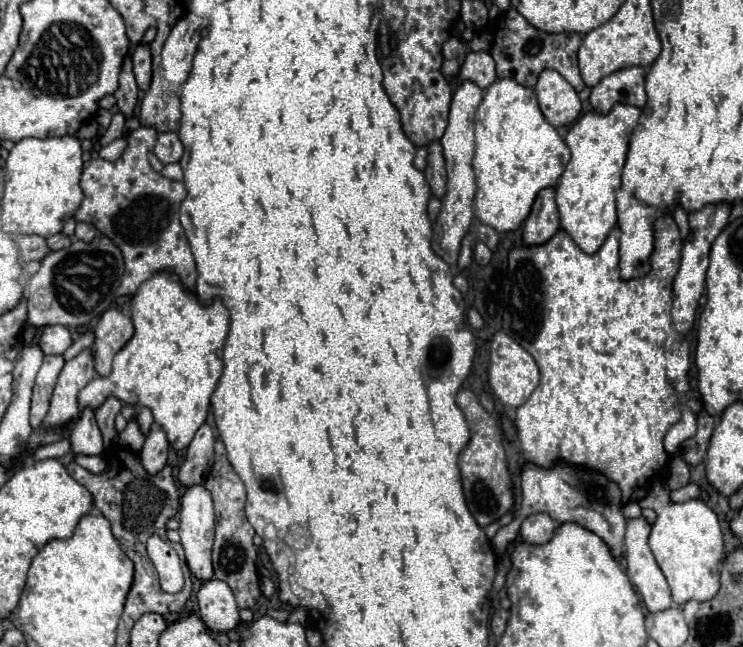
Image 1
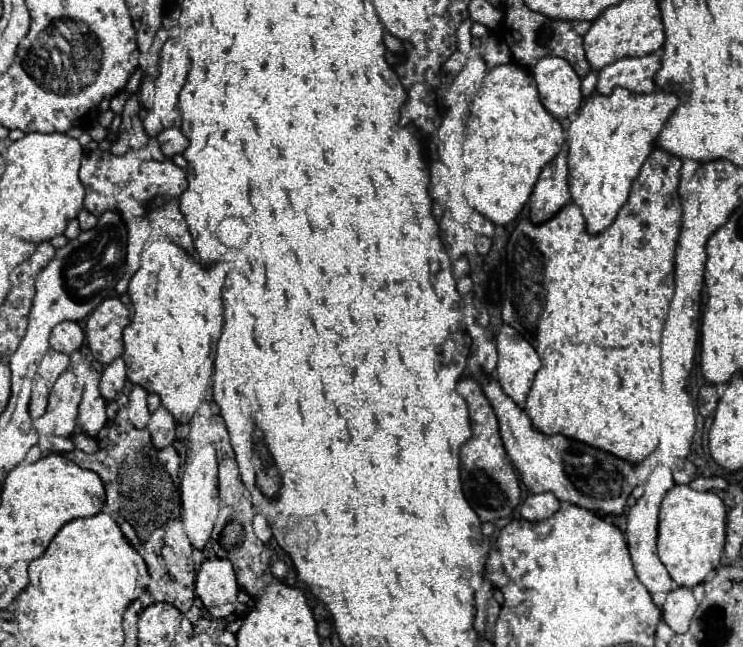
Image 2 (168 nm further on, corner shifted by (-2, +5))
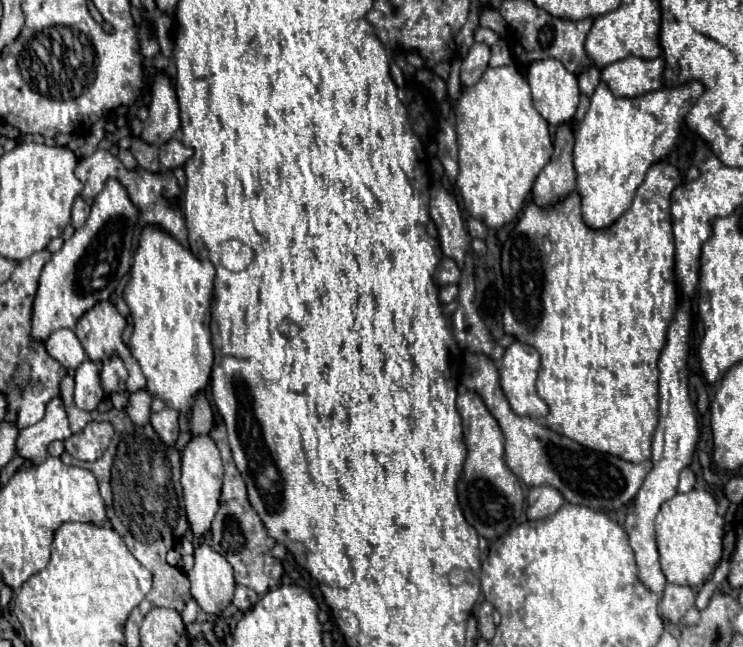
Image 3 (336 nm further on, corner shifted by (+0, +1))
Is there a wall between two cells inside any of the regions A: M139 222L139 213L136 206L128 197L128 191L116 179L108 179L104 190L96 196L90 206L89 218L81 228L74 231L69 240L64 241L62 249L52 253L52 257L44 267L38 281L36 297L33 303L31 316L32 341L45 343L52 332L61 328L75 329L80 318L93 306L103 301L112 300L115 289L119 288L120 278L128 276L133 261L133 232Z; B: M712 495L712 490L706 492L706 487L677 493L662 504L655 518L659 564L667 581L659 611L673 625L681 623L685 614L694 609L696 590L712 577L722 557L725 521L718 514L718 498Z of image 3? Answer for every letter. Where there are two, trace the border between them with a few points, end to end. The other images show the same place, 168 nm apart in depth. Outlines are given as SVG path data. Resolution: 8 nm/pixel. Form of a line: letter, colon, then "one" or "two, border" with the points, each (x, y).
A: one
B: two, border (667, 583), (689, 585), (695, 590)

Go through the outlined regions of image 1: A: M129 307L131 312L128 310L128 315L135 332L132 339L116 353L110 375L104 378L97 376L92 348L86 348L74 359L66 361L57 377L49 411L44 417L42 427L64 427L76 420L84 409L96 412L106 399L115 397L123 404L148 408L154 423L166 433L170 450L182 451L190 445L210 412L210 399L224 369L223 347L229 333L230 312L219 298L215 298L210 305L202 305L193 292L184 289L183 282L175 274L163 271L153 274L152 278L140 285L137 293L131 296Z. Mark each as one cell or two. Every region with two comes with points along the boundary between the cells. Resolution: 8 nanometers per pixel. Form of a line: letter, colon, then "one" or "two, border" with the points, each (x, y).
A: two, border (96, 376), (77, 393), (76, 400), (80, 413)

